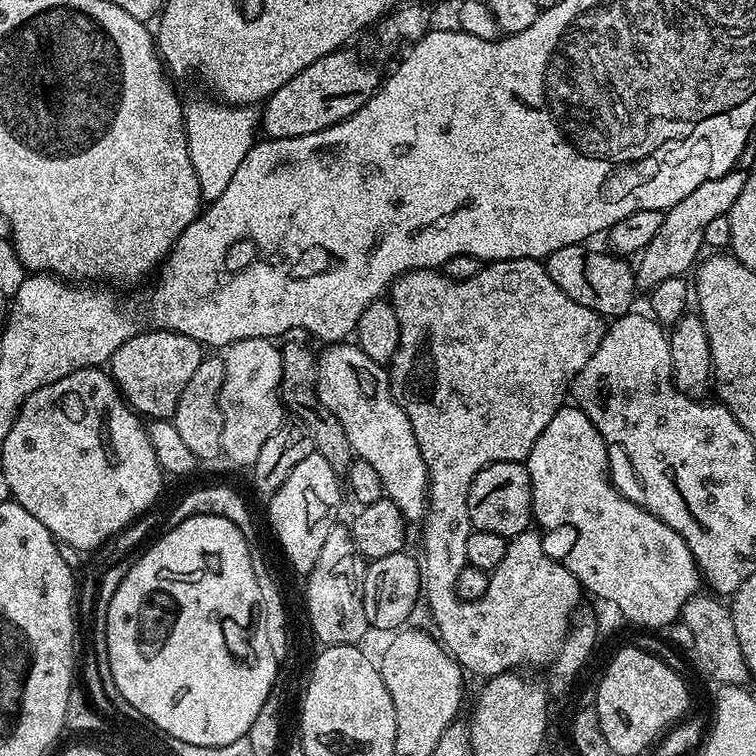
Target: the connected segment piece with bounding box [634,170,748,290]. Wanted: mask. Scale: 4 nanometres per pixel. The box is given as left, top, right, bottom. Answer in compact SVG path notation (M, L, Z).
M733 170L722 174L717 180L702 182L698 190L690 190L690 194L682 198L682 202L664 212L658 234L654 234L643 252L639 253L640 265L637 263L634 268L636 283L641 289L651 290L658 286L658 282L666 282L666 278L684 276L687 268L691 269L697 263L701 255L700 248L705 247L706 226L713 218L727 216L730 206L734 206L734 201L738 199L738 194L742 194L742 186L746 184L747 177L747 171Z

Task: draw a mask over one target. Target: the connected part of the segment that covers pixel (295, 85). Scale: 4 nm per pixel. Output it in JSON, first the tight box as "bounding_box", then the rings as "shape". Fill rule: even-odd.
{"bounding_box":[258,50,382,140],"shape":[[[349,50],[331,52],[318,62],[310,62],[306,70],[294,74],[286,86],[278,86],[274,94],[263,101],[258,116],[258,128],[269,140],[298,138],[326,130],[346,118],[350,118],[373,96],[382,83],[382,72],[363,64]]]}

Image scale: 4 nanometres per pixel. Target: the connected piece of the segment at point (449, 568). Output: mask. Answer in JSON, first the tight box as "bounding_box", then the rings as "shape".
{"bounding_box":[387,258,605,596],"shape":[[[514,258],[513,260],[493,260],[485,263],[474,278],[465,280],[451,280],[445,276],[443,271],[431,268],[419,268],[417,272],[407,272],[393,280],[390,289],[390,303],[394,314],[398,316],[398,326],[400,327],[400,337],[398,338],[398,348],[394,358],[387,365],[388,389],[392,391],[392,397],[406,410],[406,418],[410,418],[410,426],[414,430],[414,438],[418,438],[418,450],[426,464],[428,471],[428,507],[424,513],[422,527],[424,527],[424,539],[422,540],[422,556],[430,556],[430,548],[434,548],[434,568],[442,568],[442,576],[438,580],[448,582],[450,580],[450,596],[456,592],[458,574],[466,567],[466,538],[470,531],[468,522],[468,491],[470,482],[486,466],[494,462],[503,460],[523,461],[528,455],[528,451],[538,442],[538,434],[550,426],[550,418],[559,408],[565,407],[570,396],[570,385],[573,378],[590,362],[594,350],[598,350],[598,342],[602,342],[605,321],[595,312],[586,306],[578,306],[574,298],[562,294],[558,286],[546,274],[543,263],[530,258]]]}

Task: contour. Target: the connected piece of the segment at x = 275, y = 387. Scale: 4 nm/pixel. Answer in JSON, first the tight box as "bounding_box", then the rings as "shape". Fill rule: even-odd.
{"bounding_box":[220,338,286,470],"shape":[[[246,338],[228,345],[223,353],[224,377],[220,390],[222,410],[223,459],[237,464],[244,470],[255,464],[266,438],[278,430],[286,412],[280,402],[280,379],[282,378],[282,356],[280,348],[268,338]]]}

